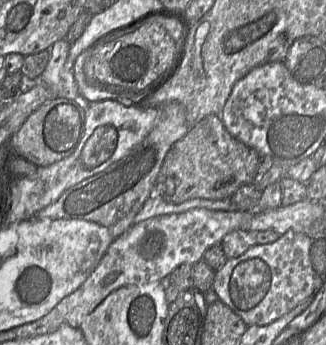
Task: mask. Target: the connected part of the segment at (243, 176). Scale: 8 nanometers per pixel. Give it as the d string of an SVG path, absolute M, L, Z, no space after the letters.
M210 114L190 127L187 134L170 148L157 176L154 195L159 195L169 204L181 204L197 198L207 200L228 199L241 186L254 182L258 173L258 162L258 153L234 138L225 128L220 115Z

